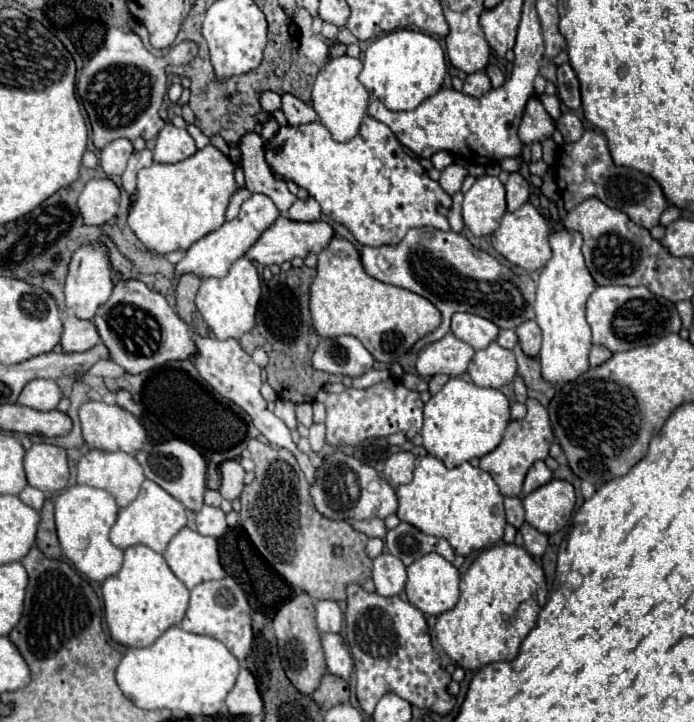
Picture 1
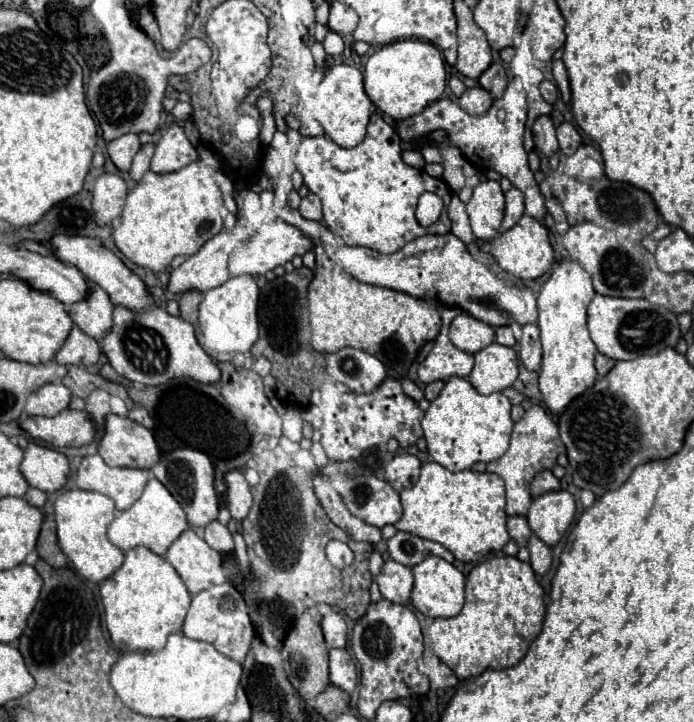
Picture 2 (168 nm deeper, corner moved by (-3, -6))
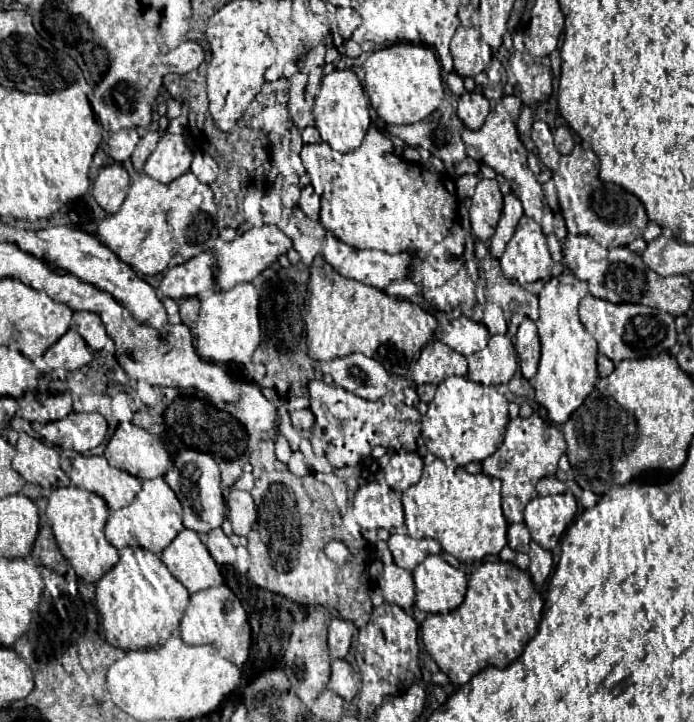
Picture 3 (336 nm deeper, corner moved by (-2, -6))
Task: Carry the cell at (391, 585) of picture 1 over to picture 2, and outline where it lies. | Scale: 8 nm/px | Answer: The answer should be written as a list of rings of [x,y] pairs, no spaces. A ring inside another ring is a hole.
[[[390,559],[384,563],[382,571],[376,575],[376,583],[384,599],[392,603],[406,603],[412,591],[412,571],[410,567]]]

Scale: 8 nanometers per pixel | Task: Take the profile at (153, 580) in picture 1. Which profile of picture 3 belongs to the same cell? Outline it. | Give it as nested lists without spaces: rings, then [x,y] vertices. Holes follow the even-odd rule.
[[[123,547],[115,567],[97,581],[95,599],[107,643],[123,651],[133,651],[161,645],[177,633],[189,593],[169,575],[157,555],[143,547]]]

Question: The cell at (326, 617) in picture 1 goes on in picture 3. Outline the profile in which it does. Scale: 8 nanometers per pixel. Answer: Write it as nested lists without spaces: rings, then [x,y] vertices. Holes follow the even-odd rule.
[[[331,619],[329,623],[329,633],[327,633],[327,645],[329,645],[329,655],[331,659],[343,659],[349,651],[351,637],[353,637],[353,625],[345,619]]]

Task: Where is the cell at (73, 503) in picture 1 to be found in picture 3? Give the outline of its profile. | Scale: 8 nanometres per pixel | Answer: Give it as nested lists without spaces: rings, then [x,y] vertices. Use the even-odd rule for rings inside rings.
[[[73,485],[55,489],[47,501],[45,515],[51,523],[51,531],[53,531],[59,551],[71,563],[75,573],[89,583],[95,583],[99,579],[99,575],[105,573],[107,569],[111,569],[119,559],[117,551],[113,547],[109,547],[103,537],[103,525],[105,525],[107,511],[109,511],[107,505],[97,495],[87,493]]]

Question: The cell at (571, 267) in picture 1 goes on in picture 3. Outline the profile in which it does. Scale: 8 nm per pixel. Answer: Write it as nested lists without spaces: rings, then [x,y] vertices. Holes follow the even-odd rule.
[[[573,275],[551,277],[539,293],[541,315],[537,321],[537,331],[541,339],[541,361],[539,371],[533,377],[535,401],[545,407],[547,417],[555,425],[563,425],[569,415],[585,401],[585,397],[595,389],[599,379],[597,375],[597,343],[591,333],[579,323],[577,307],[579,301],[587,295],[587,285]]]

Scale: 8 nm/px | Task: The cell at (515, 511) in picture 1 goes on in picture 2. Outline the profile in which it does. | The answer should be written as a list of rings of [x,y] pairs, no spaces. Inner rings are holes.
[[[512,515],[512,517],[508,517],[508,533],[512,539],[516,539],[518,545],[526,545],[532,531],[530,531],[530,525],[524,515]]]

